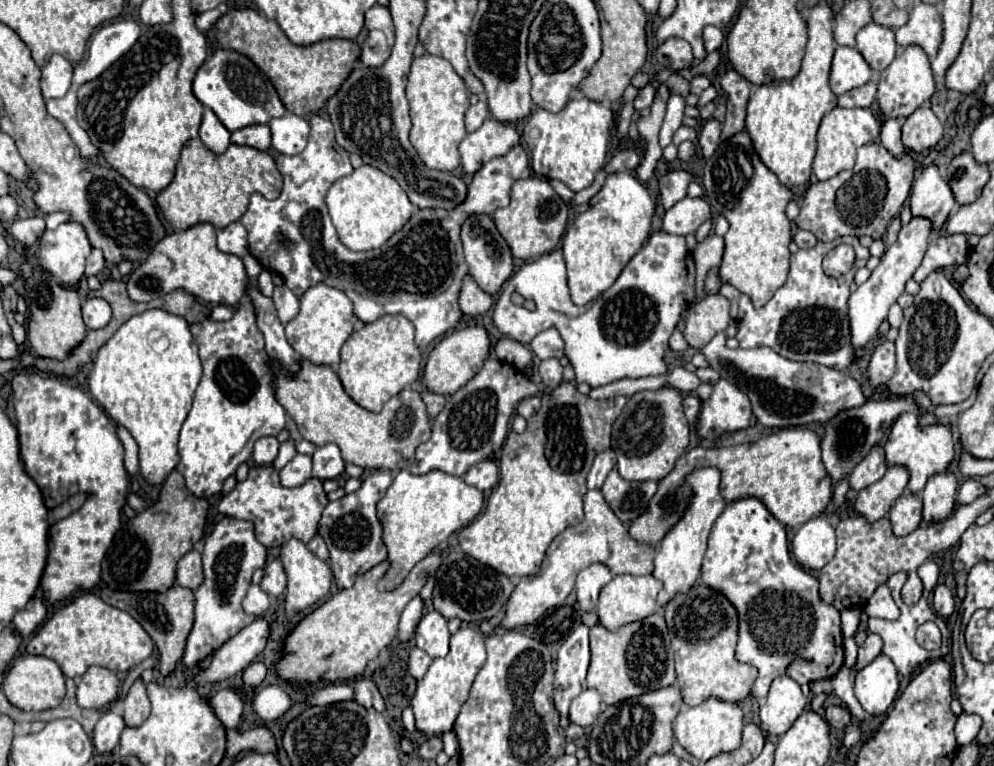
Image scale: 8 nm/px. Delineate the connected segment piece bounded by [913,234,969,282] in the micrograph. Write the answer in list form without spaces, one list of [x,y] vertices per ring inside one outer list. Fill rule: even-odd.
[[[963,234],[935,236],[925,252],[921,266],[915,270],[913,280],[923,282],[933,270],[965,264],[967,252],[969,252],[969,246],[967,246],[967,238]]]

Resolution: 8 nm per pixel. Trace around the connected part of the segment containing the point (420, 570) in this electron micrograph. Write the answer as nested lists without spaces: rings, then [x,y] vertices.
[[[433,550],[413,566],[413,570],[395,590],[385,592],[377,590],[377,582],[385,576],[389,560],[359,576],[351,588],[331,596],[295,626],[285,642],[285,656],[277,664],[279,678],[287,682],[307,684],[321,680],[349,680],[359,676],[365,670],[367,662],[377,658],[379,652],[397,636],[397,624],[403,608],[421,592],[427,578],[435,574],[439,564],[441,556],[437,550]]]

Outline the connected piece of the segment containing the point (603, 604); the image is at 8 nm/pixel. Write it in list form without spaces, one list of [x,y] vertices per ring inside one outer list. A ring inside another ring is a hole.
[[[633,574],[613,576],[613,580],[607,582],[603,586],[603,592],[599,594],[599,604],[597,604],[599,622],[607,630],[617,630],[623,624],[637,622],[637,620],[643,620],[643,618],[655,614],[659,610],[659,604],[657,604],[659,590],[661,590],[661,584],[651,574],[647,574],[647,576],[633,576]]]

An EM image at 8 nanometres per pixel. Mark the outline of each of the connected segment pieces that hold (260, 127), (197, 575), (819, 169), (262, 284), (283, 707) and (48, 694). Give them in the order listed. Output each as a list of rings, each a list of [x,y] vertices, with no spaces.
[[[253,124],[241,130],[235,130],[231,134],[233,144],[245,144],[257,150],[269,150],[271,148],[271,130],[267,124]]]
[[[199,548],[189,550],[179,562],[177,562],[177,582],[189,590],[195,590],[203,582],[203,570],[201,570],[201,552]]]
[[[837,106],[829,114],[825,114],[821,120],[821,126],[819,126],[817,154],[813,160],[813,174],[817,176],[817,180],[829,180],[835,174],[839,174],[841,170],[851,170],[855,164],[857,148],[867,142],[875,142],[879,136],[879,130],[881,130],[881,122],[869,108],[845,110],[845,108]]]
[[[261,270],[261,274],[257,276],[257,288],[263,296],[273,296],[273,280],[271,280],[271,272],[269,270]]]
[[[277,684],[265,686],[261,688],[251,700],[249,700],[251,708],[259,714],[261,720],[269,722],[269,720],[277,720],[281,718],[291,706],[293,706],[293,698]]]
[[[25,654],[13,662],[13,668],[5,676],[1,688],[7,700],[21,710],[47,710],[47,708],[55,708],[61,704],[65,696],[65,676],[61,668],[57,666],[57,662],[53,662],[51,658]]]

